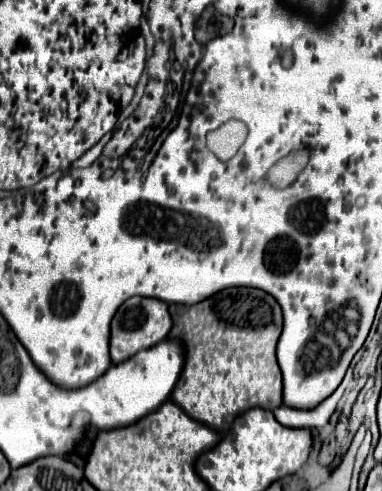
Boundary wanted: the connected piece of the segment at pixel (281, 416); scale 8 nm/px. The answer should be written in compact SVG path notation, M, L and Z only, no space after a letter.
M346 381L330 395L326 397L318 407L314 409L294 409L294 407L288 407L288 405L282 405L278 409L274 409L274 417L284 425L284 427L306 427L306 429L318 429L318 427L324 427L330 419L330 415L334 413L336 409L336 403L342 395L346 387Z

